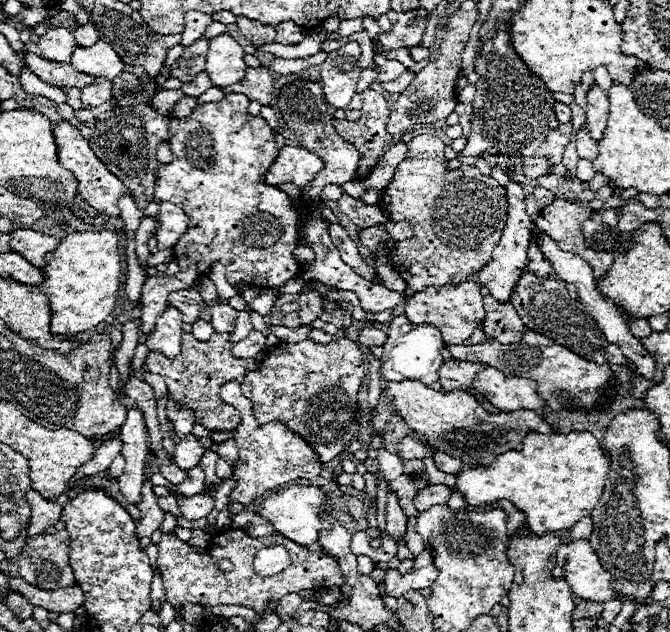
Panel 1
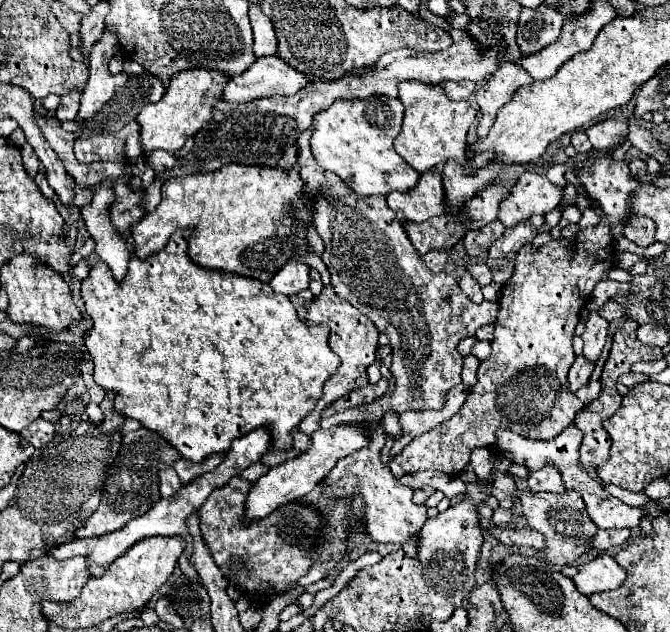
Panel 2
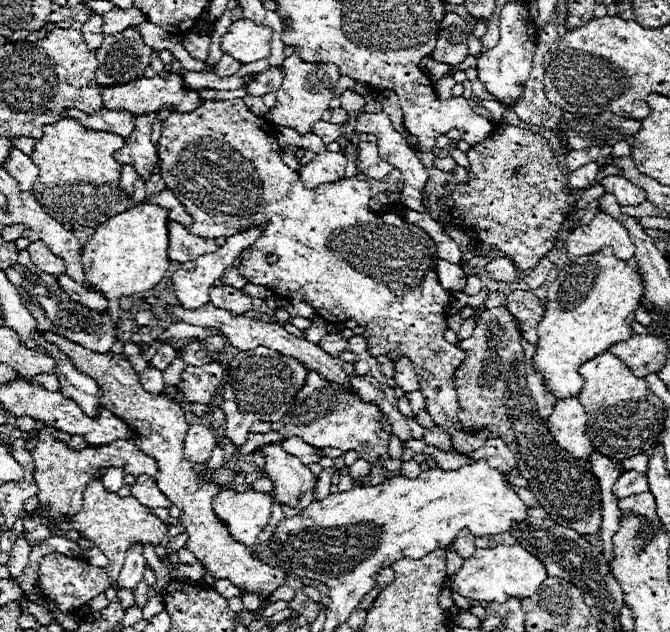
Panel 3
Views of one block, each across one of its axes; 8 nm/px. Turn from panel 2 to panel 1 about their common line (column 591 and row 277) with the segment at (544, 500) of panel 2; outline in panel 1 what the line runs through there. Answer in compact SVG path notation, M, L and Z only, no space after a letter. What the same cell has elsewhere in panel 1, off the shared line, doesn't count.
M526 270L520 278L520 282L514 286L514 294L510 296L510 304L518 310L522 322L528 330L534 330L538 334L546 334L548 338L554 338L554 342L562 342L562 346L574 350L574 354L604 364L606 362L606 338L600 332L596 320L586 312L586 308L580 304L580 300L570 298L564 284L552 280L552 278L538 278Z

